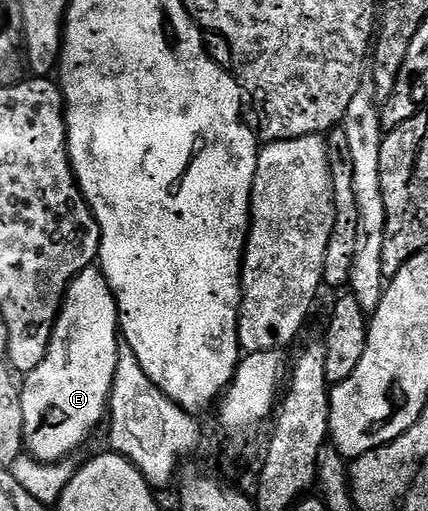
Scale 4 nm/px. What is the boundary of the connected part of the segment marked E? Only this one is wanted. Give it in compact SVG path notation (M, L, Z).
M90 265L77 274L62 306L63 318L68 327L60 346L53 345L23 383L27 447L38 462L63 463L103 424L120 364L122 315L103 269Z

